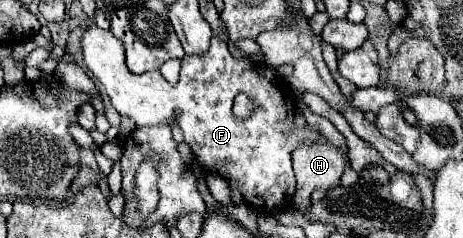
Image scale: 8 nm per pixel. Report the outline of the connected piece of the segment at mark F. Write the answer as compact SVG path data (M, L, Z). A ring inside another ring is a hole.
M91 25L83 33L81 49L83 49L83 59L85 59L87 69L105 87L113 107L119 113L123 113L123 115L127 113L129 117L135 119L137 125L159 125L159 123L171 125L173 115L177 115L177 125L181 127L181 131L185 135L185 143L191 147L195 157L209 171L213 171L221 177L235 179L243 199L249 205L257 207L261 213L273 213L277 209L283 209L281 205L293 197L293 193L295 193L295 171L291 167L291 151L303 141L317 141L317 139L323 139L323 137L315 129L311 129L309 125L303 127L303 129L293 125L293 93L291 93L291 87L285 83L283 77L279 77L277 73L269 71L263 65L255 65L255 63L243 61L243 59L233 59L229 49L227 49L227 43L221 41L219 37L215 37L215 35L211 39L211 45L209 45L207 53L183 57L181 77L179 77L175 87L169 87L169 83L161 77L159 71L149 71L145 75L129 73L127 65L125 65L123 43L117 41L117 37L113 37L111 31L99 29L97 25ZM241 91L247 93L257 103L257 109L245 121L237 121L233 117L233 111L231 111L233 99Z

